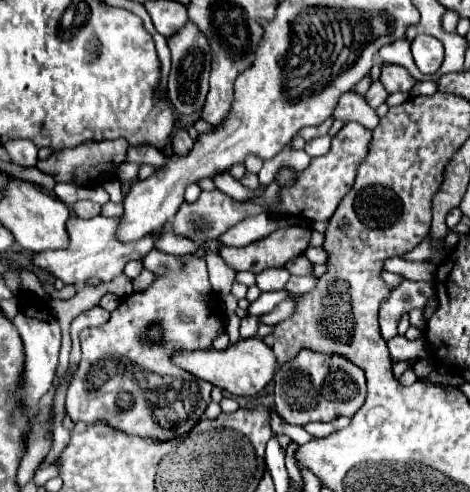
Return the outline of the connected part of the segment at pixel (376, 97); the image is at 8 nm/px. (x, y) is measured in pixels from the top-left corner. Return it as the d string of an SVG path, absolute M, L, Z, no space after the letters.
M374 82L374 84L370 86L370 90L364 94L366 102L368 102L372 108L378 108L378 106L386 100L386 96L388 96L388 92L384 92L384 86L382 86L380 82Z

